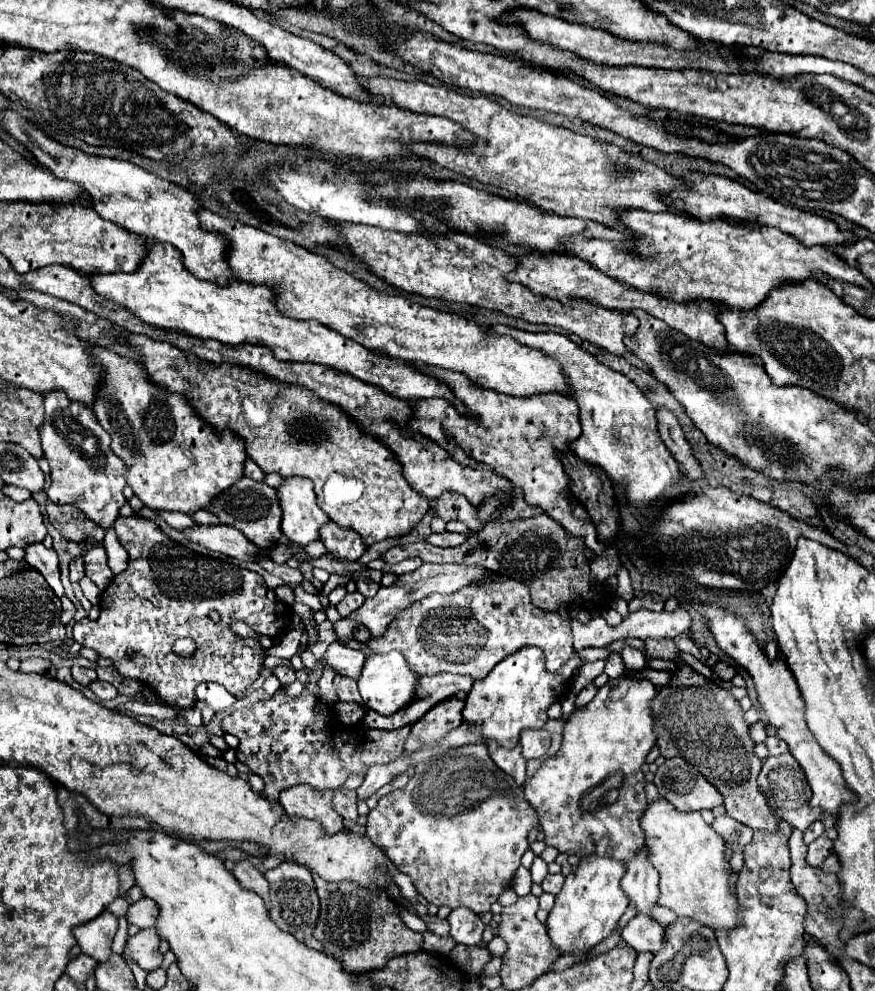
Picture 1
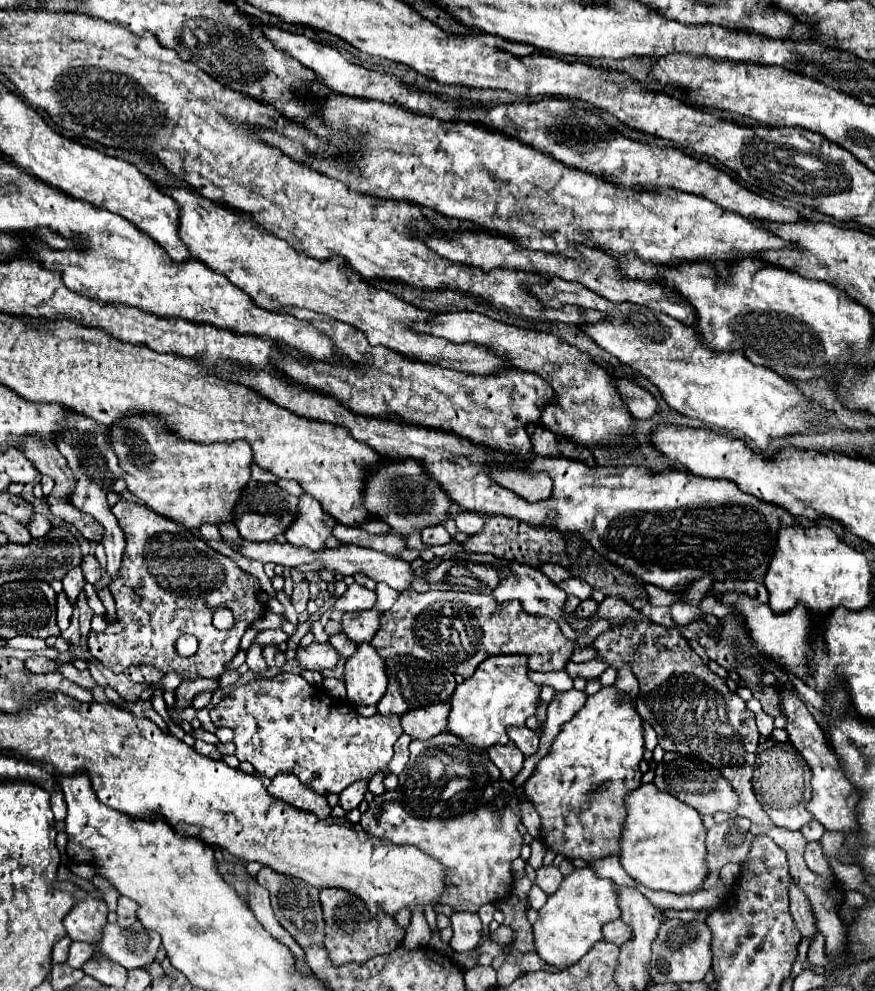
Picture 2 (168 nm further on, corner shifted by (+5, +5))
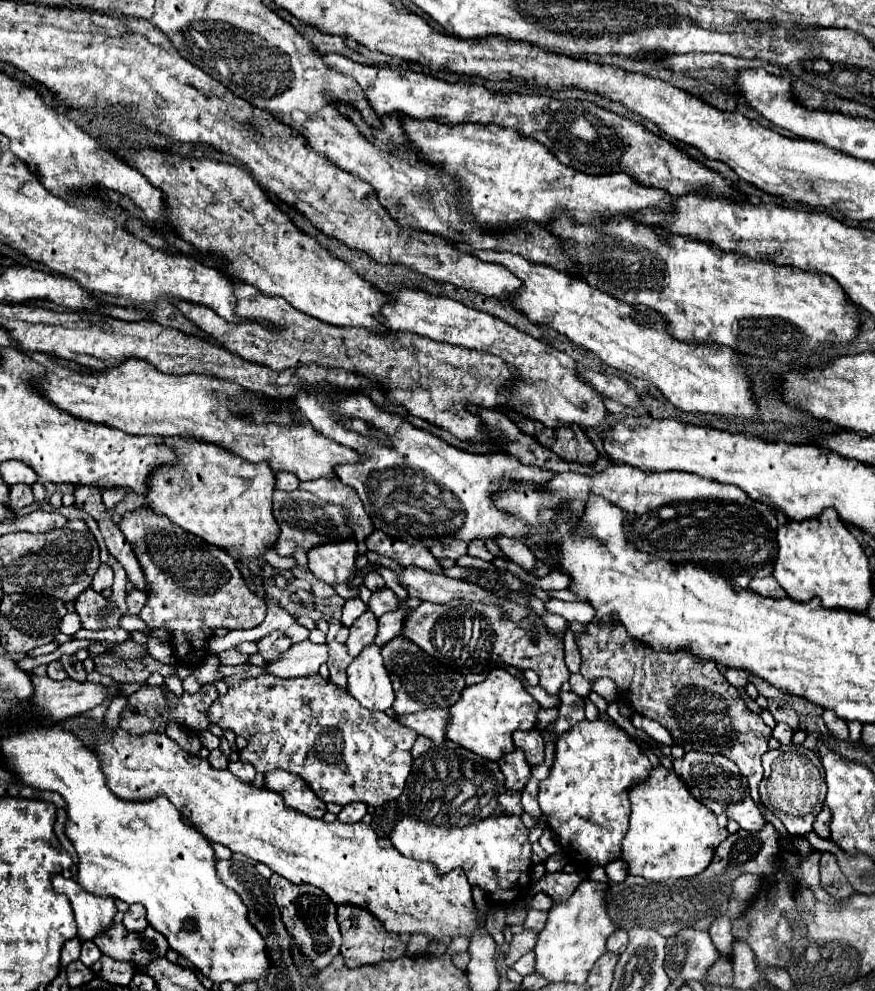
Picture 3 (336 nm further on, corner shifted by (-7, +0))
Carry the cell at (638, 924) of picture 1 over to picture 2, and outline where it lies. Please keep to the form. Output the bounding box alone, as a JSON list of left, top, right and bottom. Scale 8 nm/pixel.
[603,919,633,945]

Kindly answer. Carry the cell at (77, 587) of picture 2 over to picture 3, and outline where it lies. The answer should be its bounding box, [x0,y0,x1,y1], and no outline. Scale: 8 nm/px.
[75,588,121,630]

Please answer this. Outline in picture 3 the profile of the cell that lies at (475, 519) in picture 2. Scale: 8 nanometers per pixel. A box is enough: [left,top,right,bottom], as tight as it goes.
[493,536,535,572]

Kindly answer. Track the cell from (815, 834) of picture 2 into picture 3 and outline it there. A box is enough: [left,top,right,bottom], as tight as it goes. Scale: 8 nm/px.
[813,808,831,838]

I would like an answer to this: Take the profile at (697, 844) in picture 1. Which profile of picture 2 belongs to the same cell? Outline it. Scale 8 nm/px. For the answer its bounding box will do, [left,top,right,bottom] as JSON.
[619,783,709,893]

